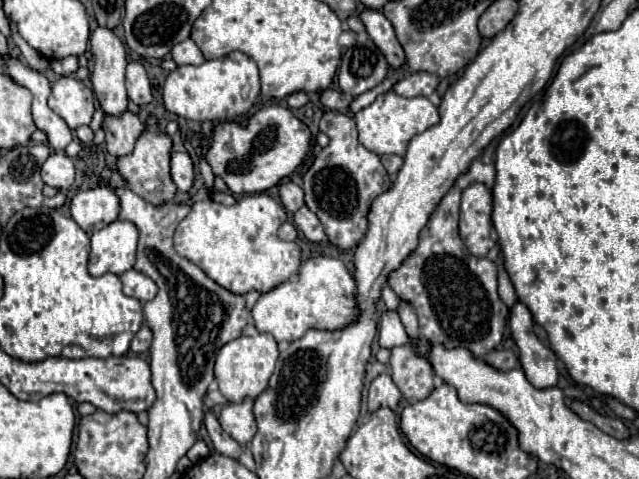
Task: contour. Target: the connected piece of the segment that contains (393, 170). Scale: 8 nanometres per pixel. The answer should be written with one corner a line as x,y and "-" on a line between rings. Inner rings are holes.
381,155
381,163
383,163
383,167
387,169
389,177
393,179
393,177
397,175
401,163
403,163
403,157
399,157
399,155

